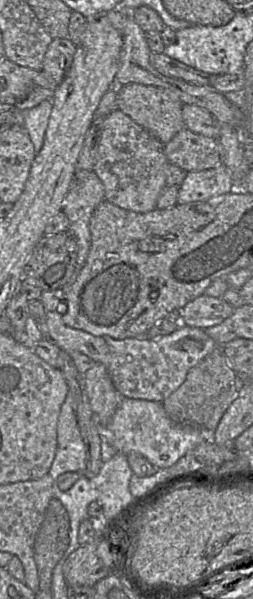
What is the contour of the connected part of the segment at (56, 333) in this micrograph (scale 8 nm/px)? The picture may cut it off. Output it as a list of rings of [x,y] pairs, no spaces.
[[[57,311],[46,312],[44,320],[48,329],[48,336],[45,339],[68,354],[79,352],[107,367],[110,350],[103,337],[66,326],[62,321],[62,315]]]

